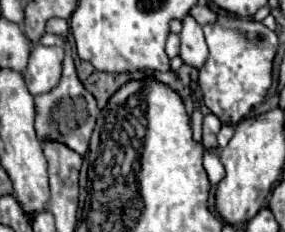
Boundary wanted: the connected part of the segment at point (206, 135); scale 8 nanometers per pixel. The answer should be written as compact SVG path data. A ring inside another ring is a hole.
M213 113L205 115L205 119L203 119L203 147L205 147L205 151L211 151L217 147L217 133L219 133L221 125L223 123Z

